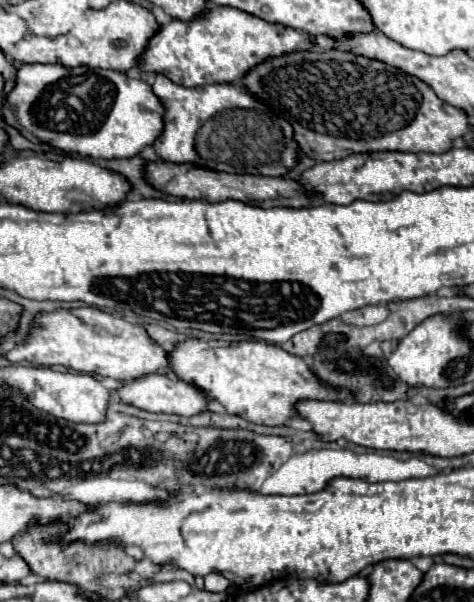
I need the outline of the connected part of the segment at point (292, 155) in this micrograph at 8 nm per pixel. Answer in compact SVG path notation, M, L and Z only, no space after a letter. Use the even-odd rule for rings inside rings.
M158 74L152 90L166 106L164 134L154 142L156 154L164 162L174 162L174 164L190 162L194 166L227 173L242 172L242 174L281 177L292 166L296 166L300 158L298 156L301 152L293 138L292 125L286 120L280 120L283 123L278 124L272 122L272 118L264 114L270 109L254 94L250 94L240 82L186 88L174 84L168 76Z

